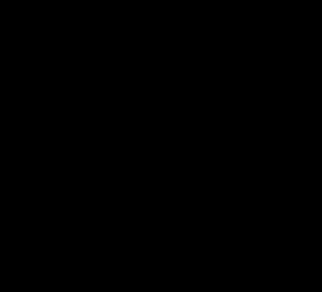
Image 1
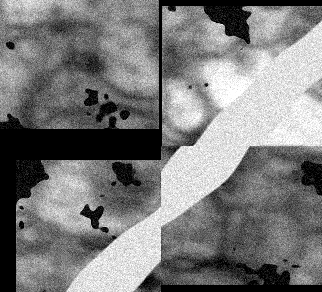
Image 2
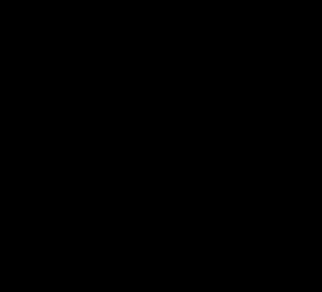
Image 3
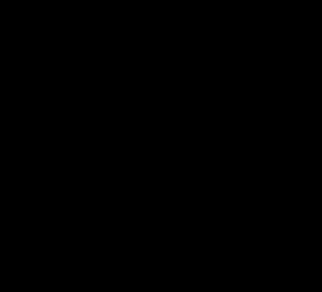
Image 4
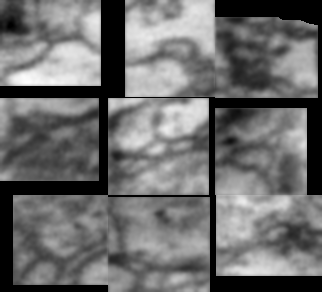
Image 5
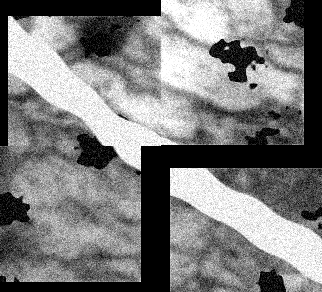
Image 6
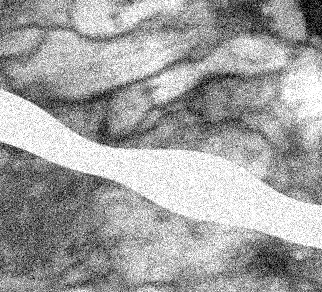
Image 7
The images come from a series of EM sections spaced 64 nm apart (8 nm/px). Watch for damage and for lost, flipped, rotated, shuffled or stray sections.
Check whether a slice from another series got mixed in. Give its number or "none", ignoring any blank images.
none

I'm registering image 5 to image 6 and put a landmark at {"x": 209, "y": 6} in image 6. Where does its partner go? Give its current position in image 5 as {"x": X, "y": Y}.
{"x": 129, "y": 18}

